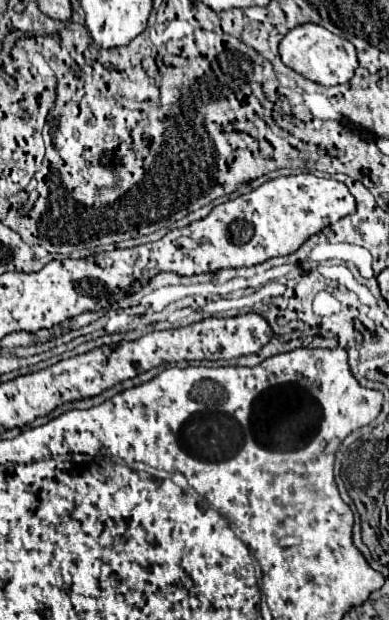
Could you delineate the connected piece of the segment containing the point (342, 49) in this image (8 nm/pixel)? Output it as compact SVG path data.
M305 23L305 25L297 25L295 29L291 29L279 43L279 57L289 69L297 71L299 75L319 85L347 83L359 65L357 51L347 39L333 35L331 31L315 23Z

